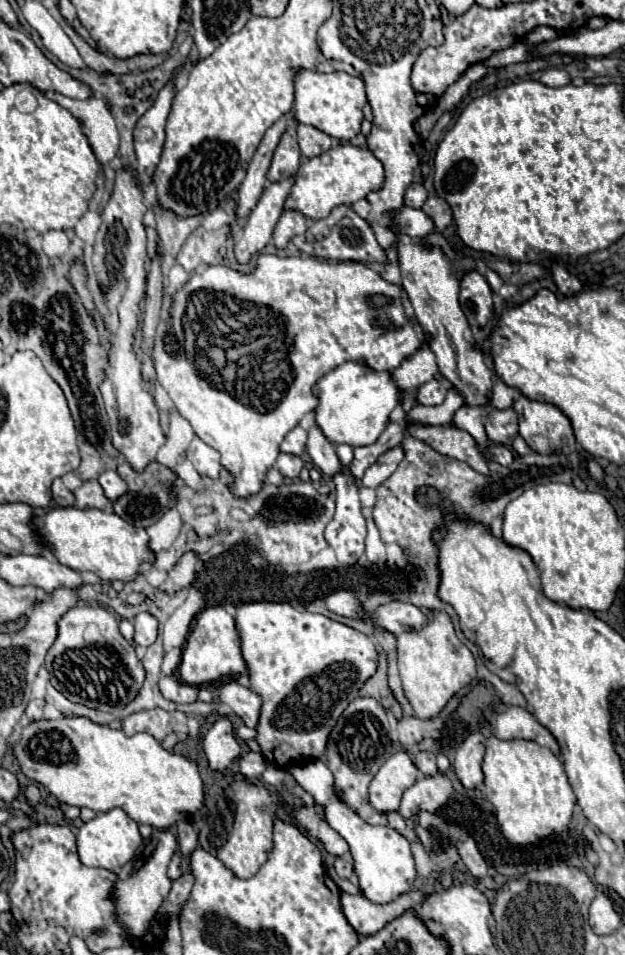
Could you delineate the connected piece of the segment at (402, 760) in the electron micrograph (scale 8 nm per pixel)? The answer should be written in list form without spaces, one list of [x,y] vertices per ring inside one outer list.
[[[397,752],[385,760],[369,784],[369,804],[377,812],[395,812],[403,792],[415,784],[417,768],[407,752]]]

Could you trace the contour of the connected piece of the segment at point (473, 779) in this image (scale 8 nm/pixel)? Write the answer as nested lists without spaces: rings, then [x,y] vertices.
[[[471,732],[455,754],[455,772],[465,788],[475,788],[483,782],[481,762],[485,756],[485,736],[481,732]]]

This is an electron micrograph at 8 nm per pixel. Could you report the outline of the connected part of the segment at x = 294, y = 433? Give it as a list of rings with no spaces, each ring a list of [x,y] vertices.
[[[297,426],[297,428],[293,428],[293,430],[287,434],[287,438],[285,438],[283,444],[281,444],[281,450],[287,452],[287,454],[301,456],[303,450],[305,450],[305,442],[307,442],[307,432],[305,432],[301,426]]]

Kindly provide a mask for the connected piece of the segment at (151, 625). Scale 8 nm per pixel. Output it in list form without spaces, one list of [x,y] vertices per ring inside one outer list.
[[[139,612],[135,616],[135,644],[151,646],[157,640],[159,622],[149,612]]]

